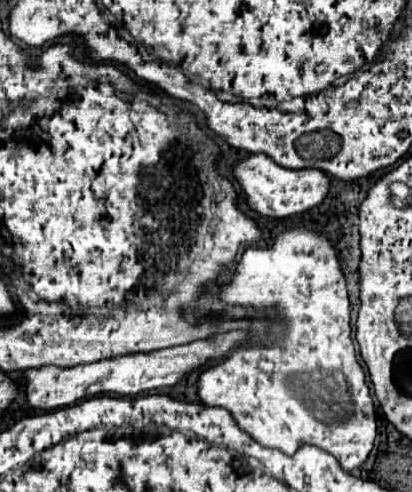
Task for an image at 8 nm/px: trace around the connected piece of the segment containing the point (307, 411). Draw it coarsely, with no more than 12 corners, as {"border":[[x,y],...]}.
{"border":[[292,228],[246,248],[228,306],[288,332],[198,384],[266,448],[346,472],[376,438],[332,244]]}

